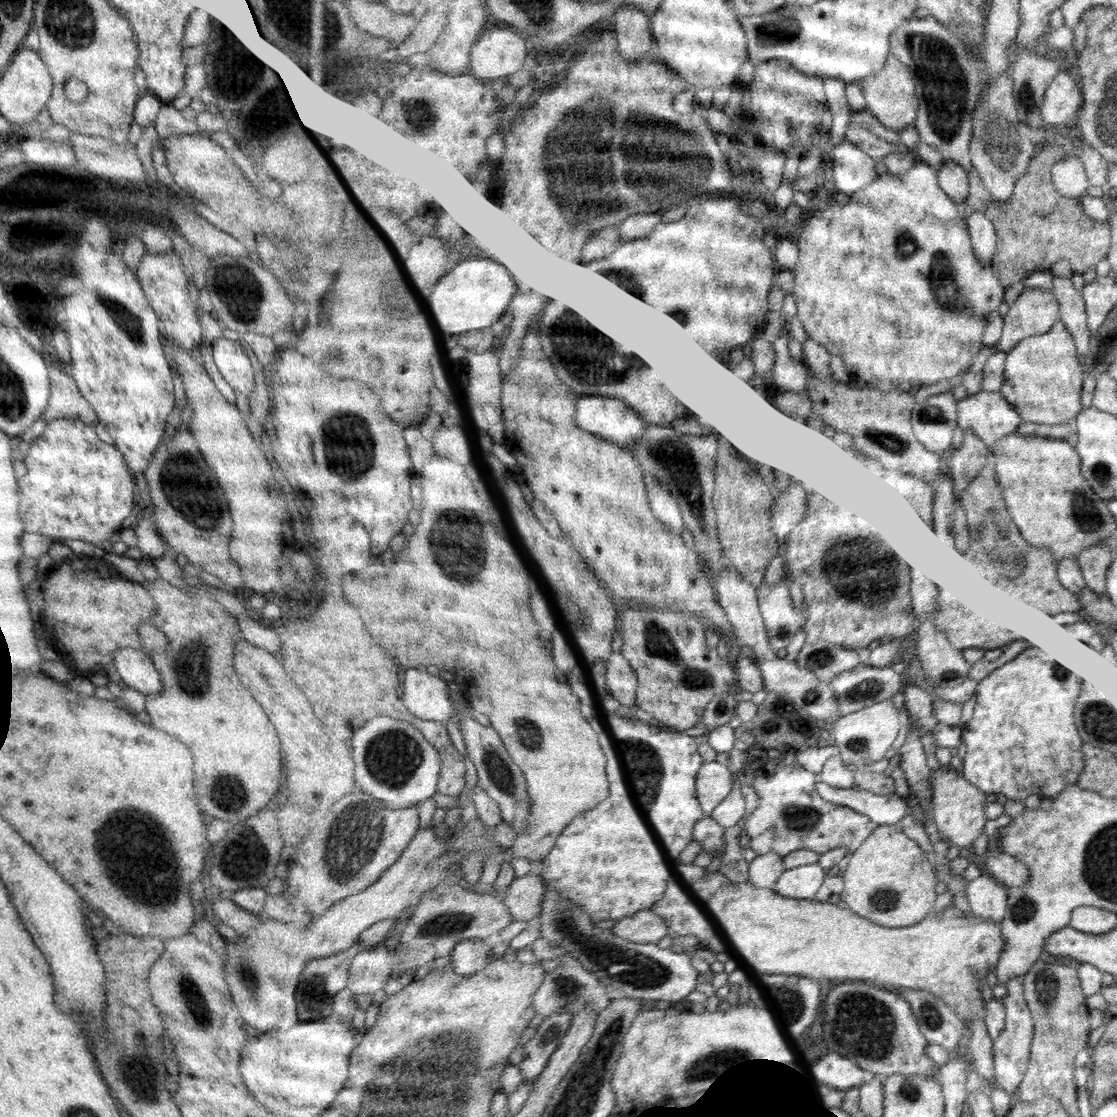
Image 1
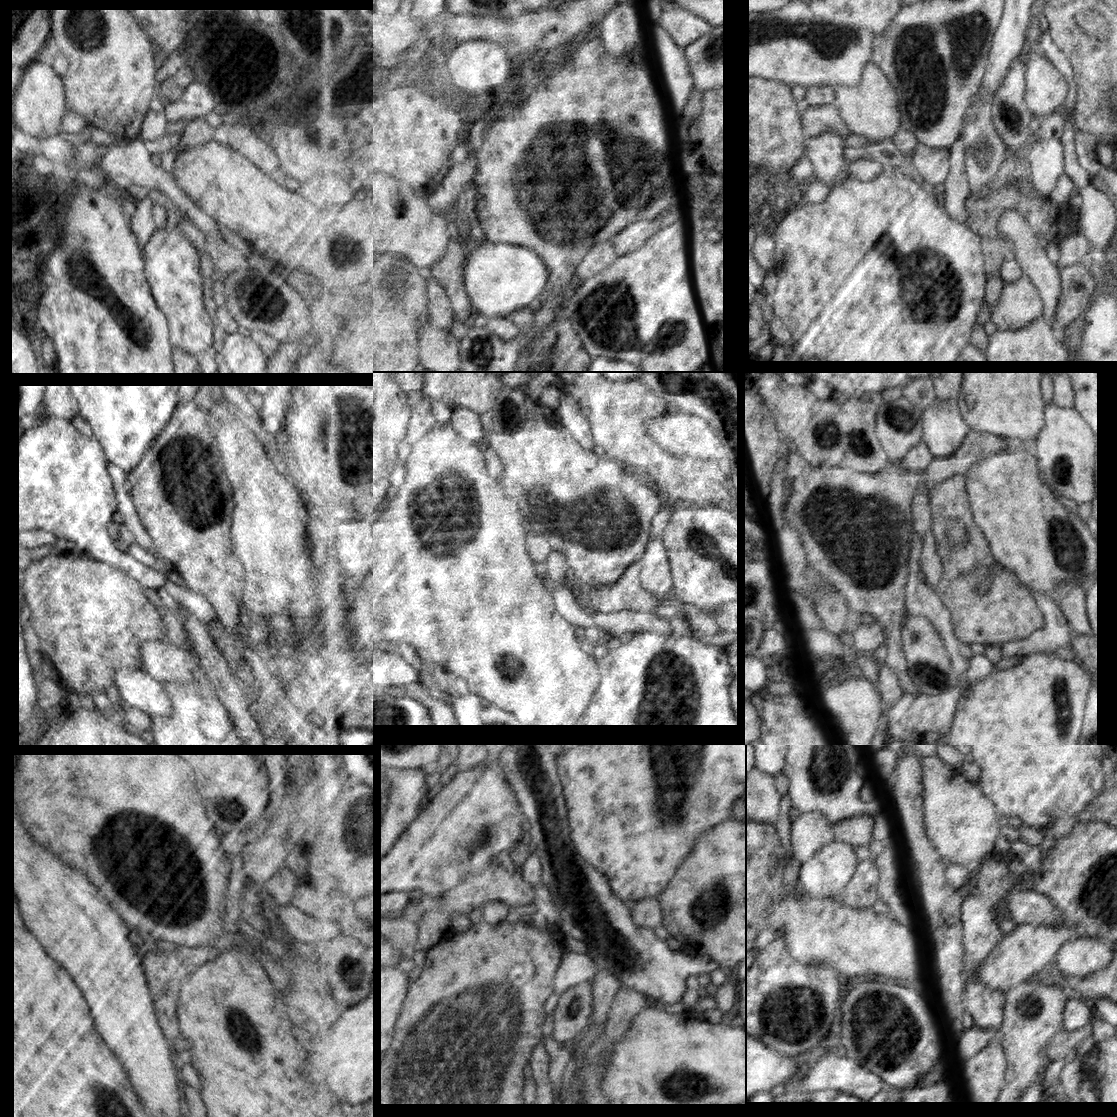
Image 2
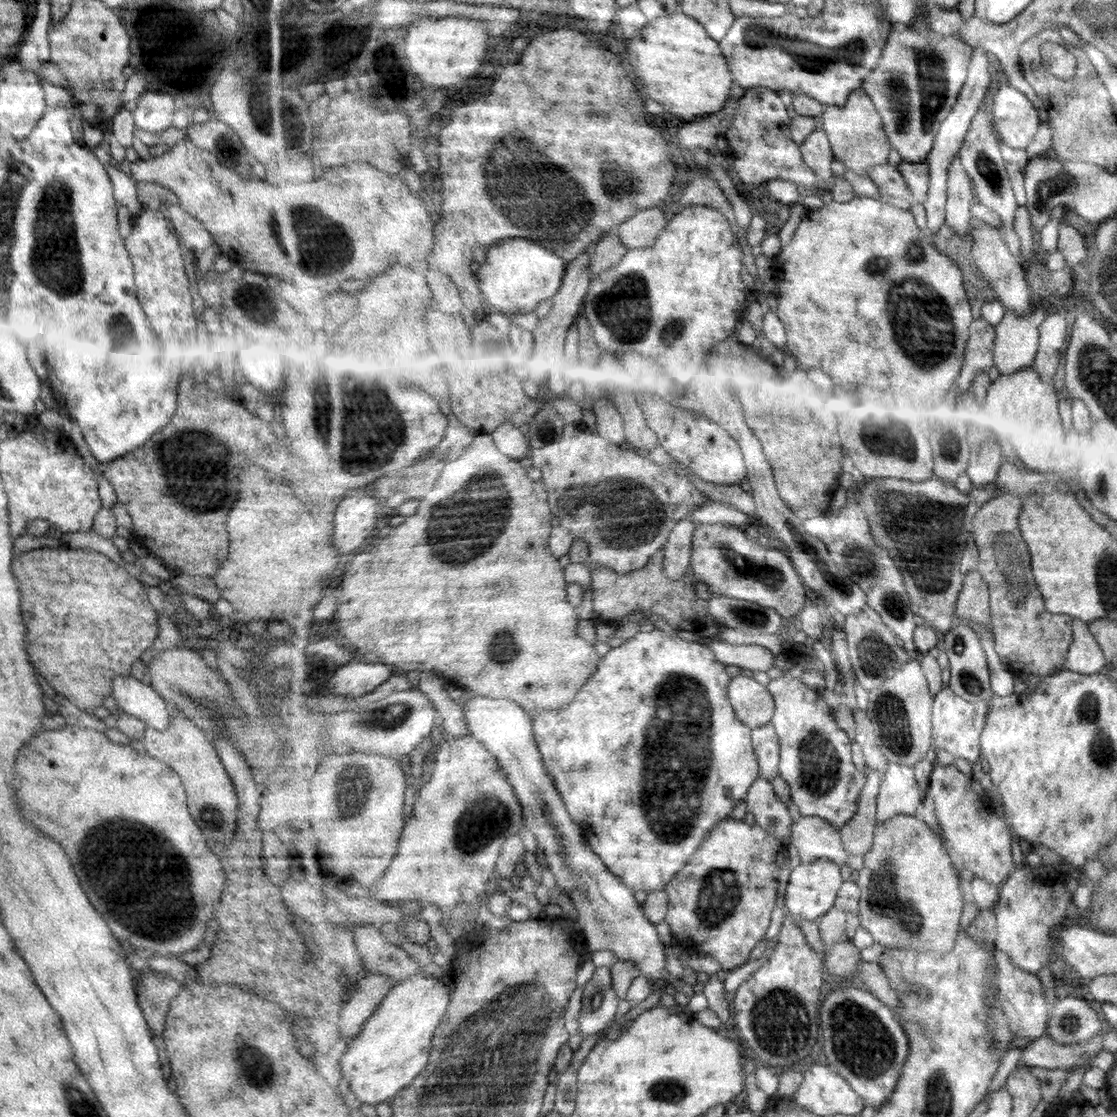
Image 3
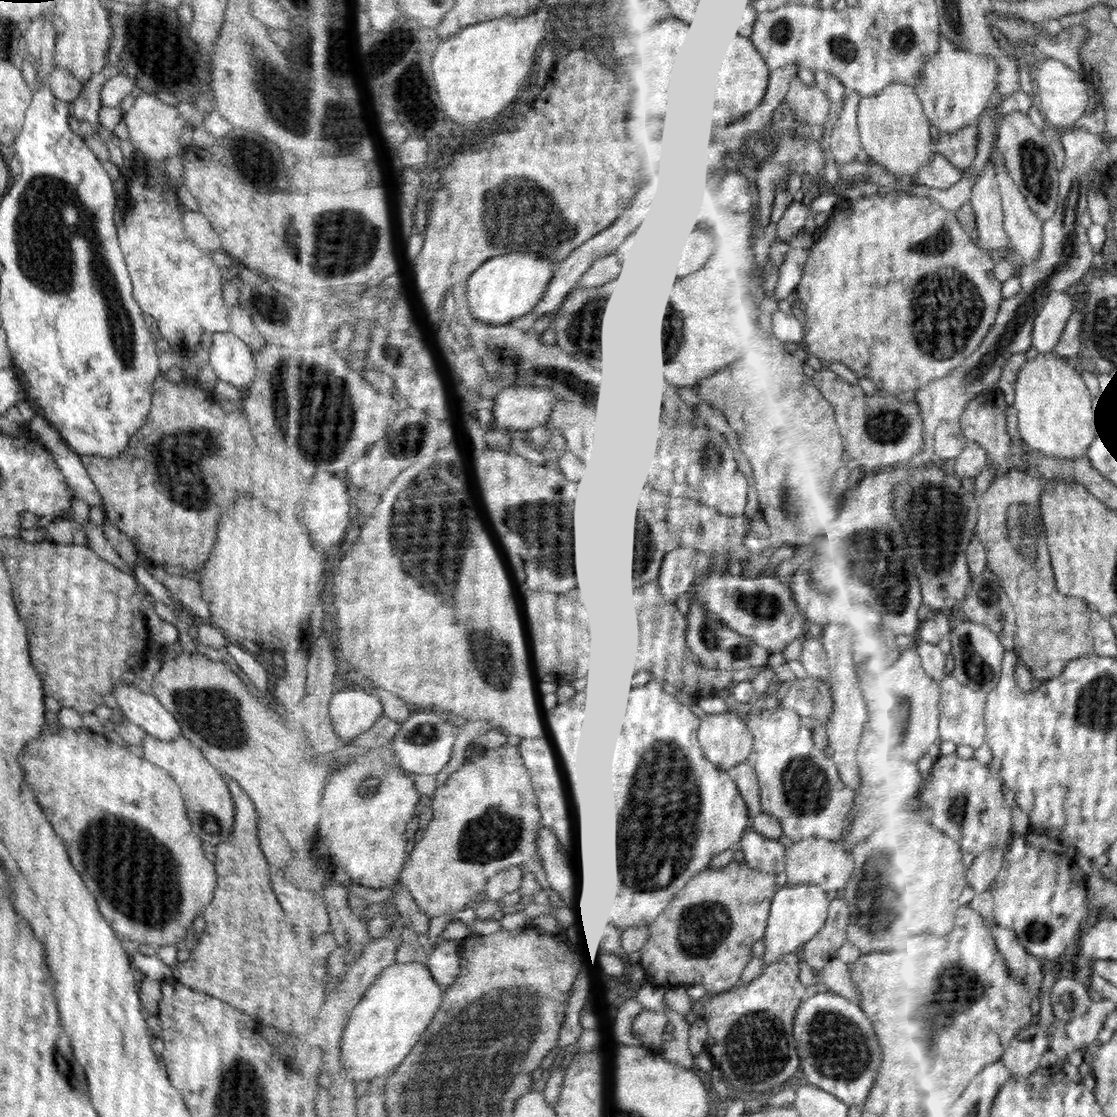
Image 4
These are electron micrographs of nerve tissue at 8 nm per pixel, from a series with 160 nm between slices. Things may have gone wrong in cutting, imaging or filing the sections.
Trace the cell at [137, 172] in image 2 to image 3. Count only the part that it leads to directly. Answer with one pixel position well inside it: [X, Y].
[196, 238]

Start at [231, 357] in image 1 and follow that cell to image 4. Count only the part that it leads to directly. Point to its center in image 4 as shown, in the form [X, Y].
[233, 363]

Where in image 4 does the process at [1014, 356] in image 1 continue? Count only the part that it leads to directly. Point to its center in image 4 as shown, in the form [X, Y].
[1055, 409]

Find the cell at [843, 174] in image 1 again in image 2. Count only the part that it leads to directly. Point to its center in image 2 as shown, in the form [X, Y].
[826, 150]

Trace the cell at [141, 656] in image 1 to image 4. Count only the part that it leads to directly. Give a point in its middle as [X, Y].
[142, 708]

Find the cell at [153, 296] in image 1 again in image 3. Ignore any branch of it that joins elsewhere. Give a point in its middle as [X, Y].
[162, 283]

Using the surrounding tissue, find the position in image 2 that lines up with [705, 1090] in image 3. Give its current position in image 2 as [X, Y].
[708, 1089]

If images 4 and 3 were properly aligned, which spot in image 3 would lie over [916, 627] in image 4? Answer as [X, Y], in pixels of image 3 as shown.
[914, 635]

